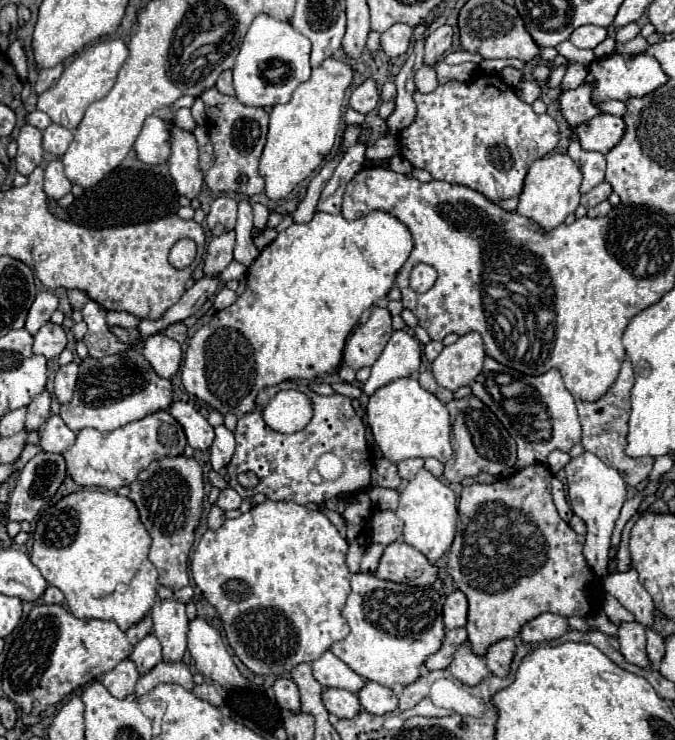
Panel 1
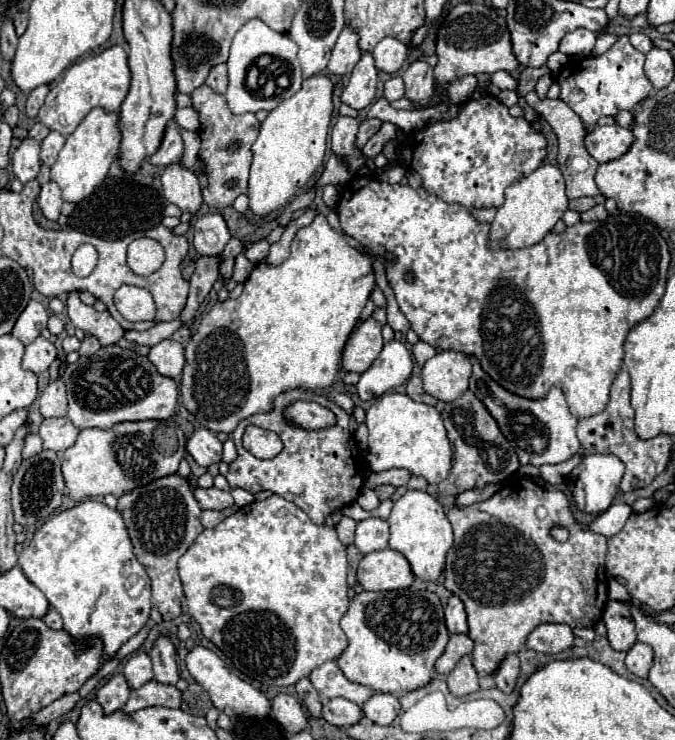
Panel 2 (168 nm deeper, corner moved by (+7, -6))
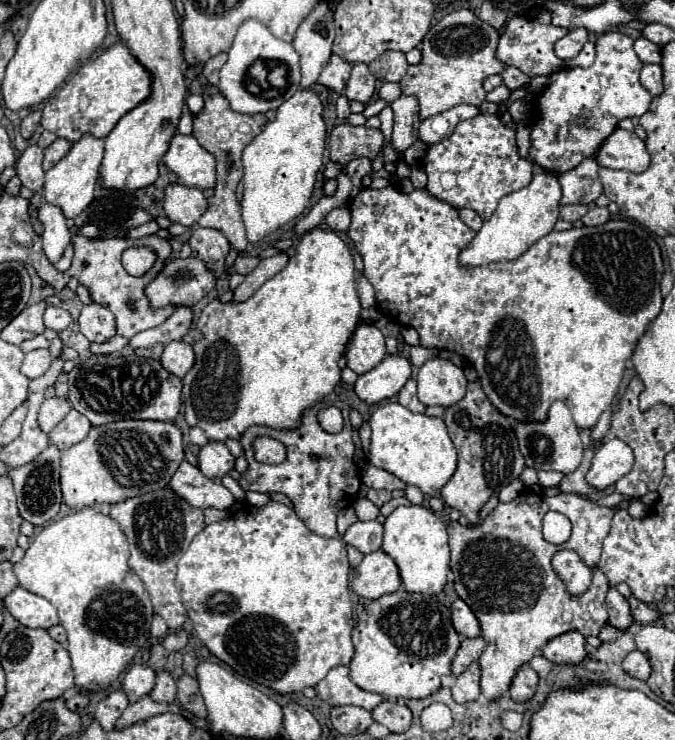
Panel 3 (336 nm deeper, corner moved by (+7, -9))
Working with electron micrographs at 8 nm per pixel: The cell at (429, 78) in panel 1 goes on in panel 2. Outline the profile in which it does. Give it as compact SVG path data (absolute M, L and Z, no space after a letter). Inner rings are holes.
M395 75L395 77L391 77L387 83L385 83L385 87L383 87L383 97L387 99L387 101L395 101L395 99L401 99L405 93L403 93L405 89L403 89L403 81L401 81L401 77L399 75Z

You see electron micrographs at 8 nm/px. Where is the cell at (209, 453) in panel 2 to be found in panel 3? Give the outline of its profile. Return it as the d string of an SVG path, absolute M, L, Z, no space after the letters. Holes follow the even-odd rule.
M207 442L201 450L199 450L199 470L207 476L207 478L221 478L225 474L229 474L233 470L233 454L227 450L227 446L223 442Z

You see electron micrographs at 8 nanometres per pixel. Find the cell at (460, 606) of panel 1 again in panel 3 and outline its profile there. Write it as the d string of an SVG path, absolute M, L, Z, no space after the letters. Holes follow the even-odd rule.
M457 598L451 606L451 620L453 620L453 628L459 636L475 638L481 634L481 628L479 628L475 614L469 610L469 606L461 598Z

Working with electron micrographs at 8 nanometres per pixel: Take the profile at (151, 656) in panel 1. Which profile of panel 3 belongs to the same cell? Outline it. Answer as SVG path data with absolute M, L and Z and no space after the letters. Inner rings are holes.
M133 664L123 678L123 690L129 702L137 702L141 696L149 694L153 686L155 686L155 670L147 664Z

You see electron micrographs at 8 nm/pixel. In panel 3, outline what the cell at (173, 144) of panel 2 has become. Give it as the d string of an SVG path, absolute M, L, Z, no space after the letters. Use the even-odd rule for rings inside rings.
M175 134L163 156L163 164L169 166L185 186L197 186L201 190L215 186L215 158L201 148L193 136Z

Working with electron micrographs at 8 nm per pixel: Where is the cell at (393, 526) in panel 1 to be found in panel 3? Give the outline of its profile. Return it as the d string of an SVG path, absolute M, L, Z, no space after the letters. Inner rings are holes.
M377 520L355 522L345 532L343 542L355 546L363 554L377 552L377 550L381 550L381 544L383 544L383 524L379 524Z

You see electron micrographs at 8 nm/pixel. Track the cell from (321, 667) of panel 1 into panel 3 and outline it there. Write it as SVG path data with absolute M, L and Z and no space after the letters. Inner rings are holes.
M335 666L329 670L329 674L315 686L317 696L331 704L331 706L345 706L353 704L365 710L373 710L377 704L383 702L383 696L365 692L359 686L355 686L349 678L349 668L347 666Z

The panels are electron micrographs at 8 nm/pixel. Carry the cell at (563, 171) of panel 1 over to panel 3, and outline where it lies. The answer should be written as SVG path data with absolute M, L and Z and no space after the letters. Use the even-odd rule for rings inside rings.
M537 172L529 186L515 190L499 200L493 216L483 224L477 232L469 248L465 248L459 256L461 266L483 266L499 260L515 260L523 252L527 252L539 238L547 236L555 222L559 220L559 202L561 202L561 186L555 174Z

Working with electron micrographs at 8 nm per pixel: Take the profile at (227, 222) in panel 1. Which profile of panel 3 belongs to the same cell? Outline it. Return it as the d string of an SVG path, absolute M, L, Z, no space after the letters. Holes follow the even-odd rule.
M193 226L189 246L191 246L195 258L201 258L211 270L215 270L217 278L227 276L223 272L223 264L225 264L229 250L231 250L231 244L227 242L227 238L219 230Z

